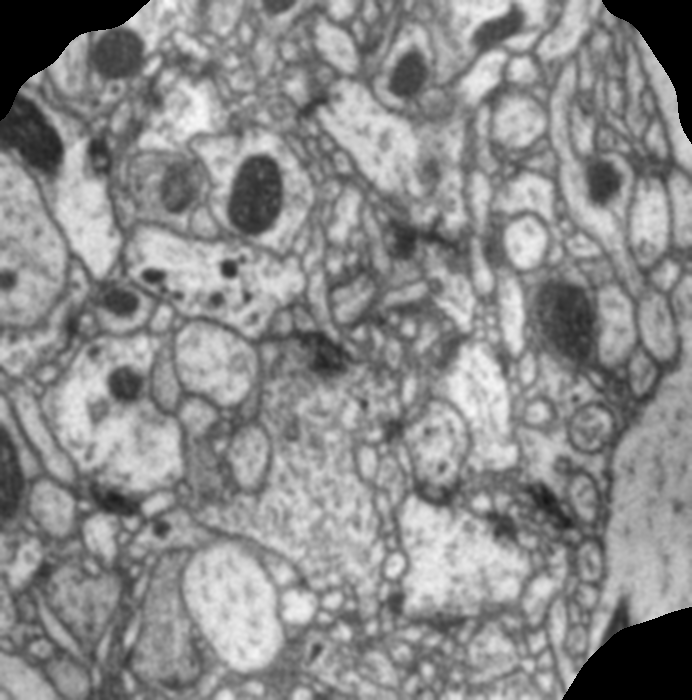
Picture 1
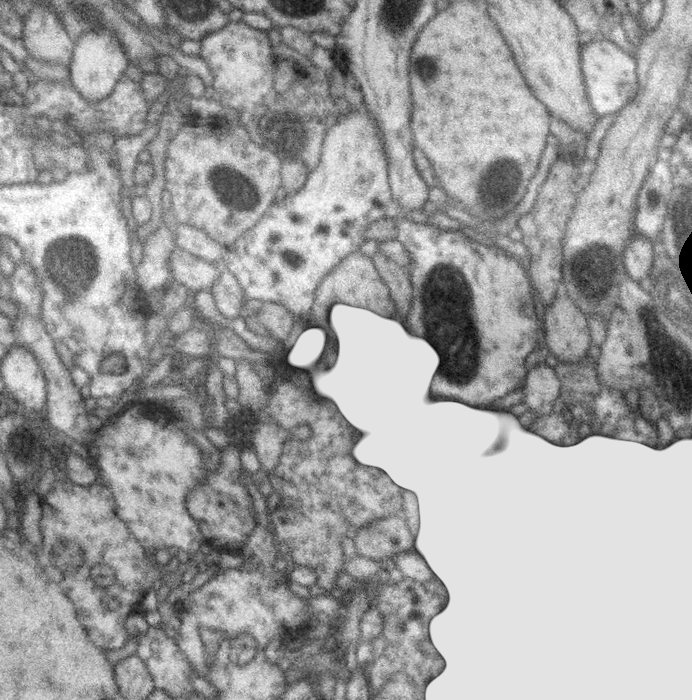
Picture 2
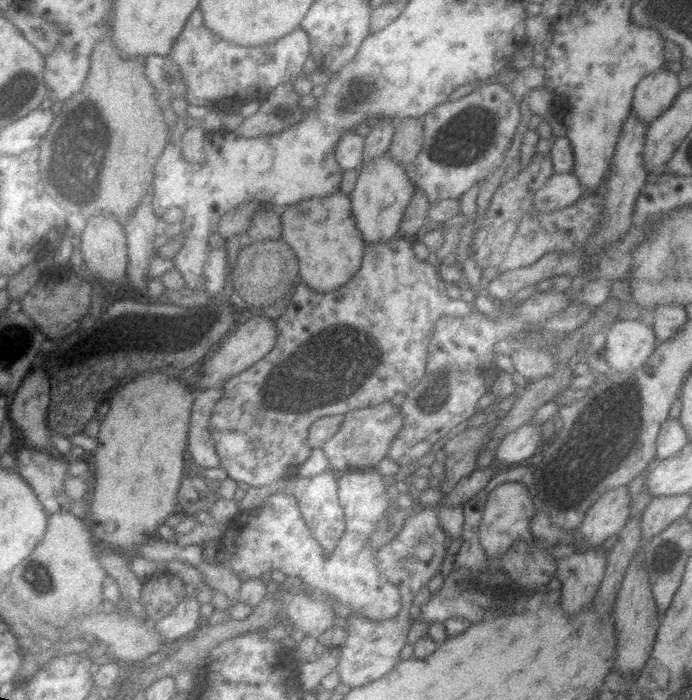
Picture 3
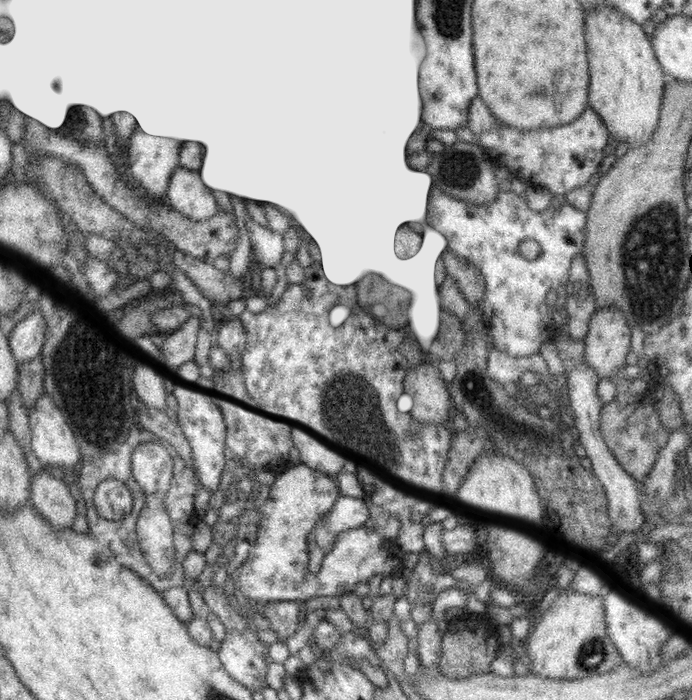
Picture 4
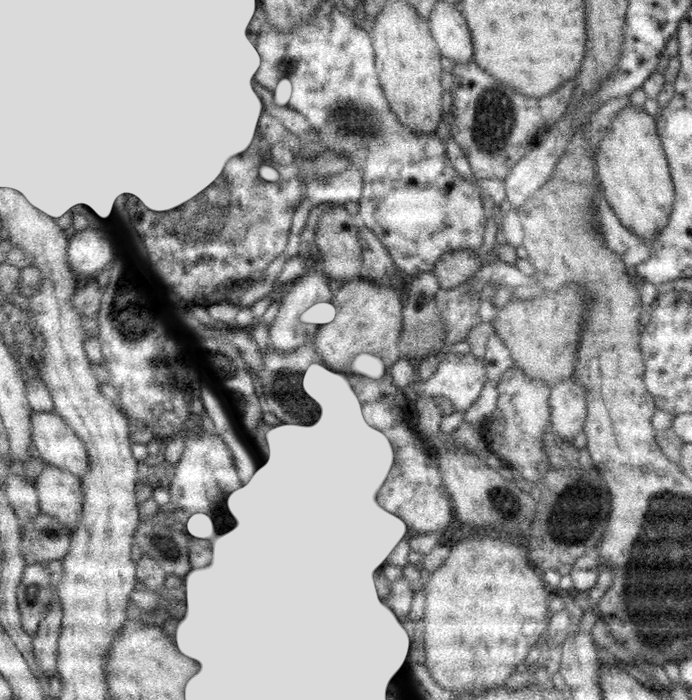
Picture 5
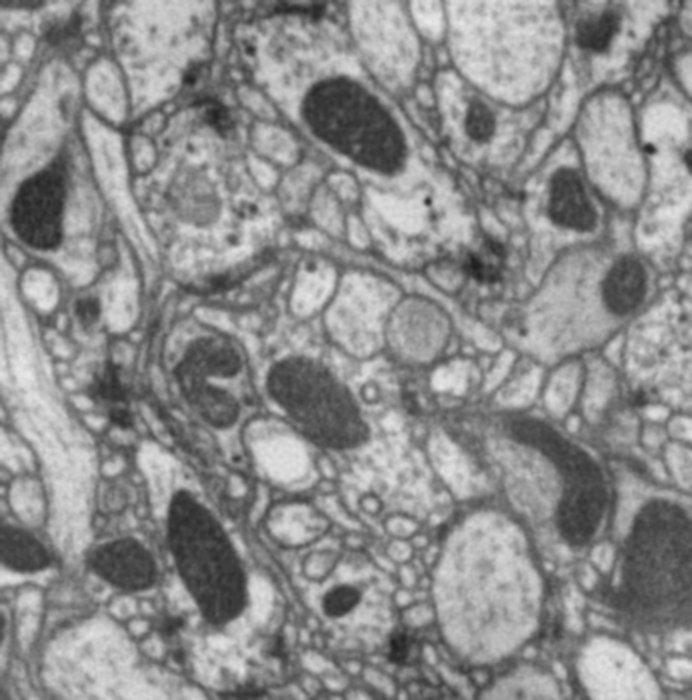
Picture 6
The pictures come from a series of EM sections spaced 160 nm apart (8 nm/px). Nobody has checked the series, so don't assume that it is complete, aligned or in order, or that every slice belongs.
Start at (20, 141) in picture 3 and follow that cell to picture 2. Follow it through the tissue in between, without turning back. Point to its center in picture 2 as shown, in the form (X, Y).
(638, 256)

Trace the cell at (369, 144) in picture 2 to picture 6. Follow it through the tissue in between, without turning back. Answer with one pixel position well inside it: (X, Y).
(314, 284)

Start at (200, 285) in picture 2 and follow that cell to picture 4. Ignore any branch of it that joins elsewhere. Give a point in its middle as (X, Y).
(186, 192)

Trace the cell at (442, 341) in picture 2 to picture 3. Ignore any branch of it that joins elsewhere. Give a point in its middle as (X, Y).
(444, 39)

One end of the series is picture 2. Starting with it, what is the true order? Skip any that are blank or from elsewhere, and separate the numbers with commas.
2, 1, 4, 3, 6, 5

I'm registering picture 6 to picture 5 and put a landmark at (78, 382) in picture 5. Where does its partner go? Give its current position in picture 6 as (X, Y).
(38, 407)

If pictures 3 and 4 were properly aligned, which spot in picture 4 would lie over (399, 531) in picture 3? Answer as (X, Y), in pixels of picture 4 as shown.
(250, 522)

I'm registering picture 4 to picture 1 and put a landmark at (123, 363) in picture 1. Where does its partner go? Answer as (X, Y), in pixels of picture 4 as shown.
(483, 223)

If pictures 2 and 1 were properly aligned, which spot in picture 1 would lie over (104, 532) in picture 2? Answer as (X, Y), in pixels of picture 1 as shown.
(540, 430)

